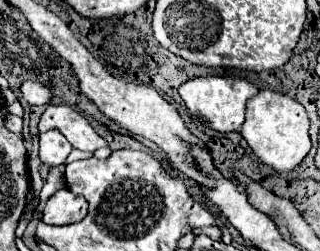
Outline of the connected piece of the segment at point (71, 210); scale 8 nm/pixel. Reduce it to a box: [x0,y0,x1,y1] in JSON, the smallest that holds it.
[42,189,88,225]

